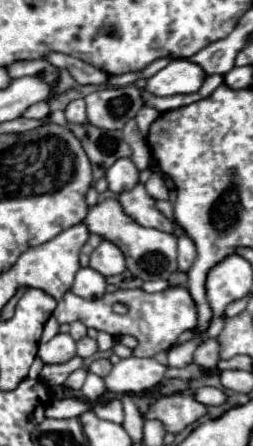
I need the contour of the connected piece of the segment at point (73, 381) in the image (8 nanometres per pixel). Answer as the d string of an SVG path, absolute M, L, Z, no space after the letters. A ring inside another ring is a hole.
M79 368L79 370L75 370L73 374L69 374L69 378L67 378L67 382L65 382L65 386L69 386L69 388L73 388L73 390L79 390L79 388L83 386L83 382L85 382L85 376L87 376L87 370L83 370L83 368Z

